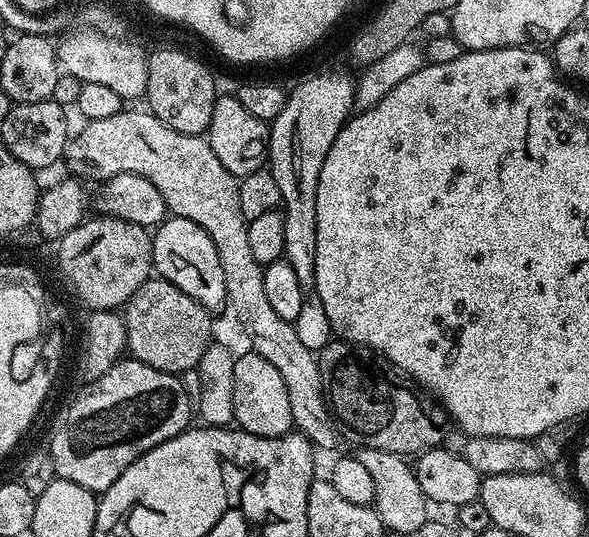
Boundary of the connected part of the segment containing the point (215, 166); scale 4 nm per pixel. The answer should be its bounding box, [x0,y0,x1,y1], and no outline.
[62,107,341,450]

